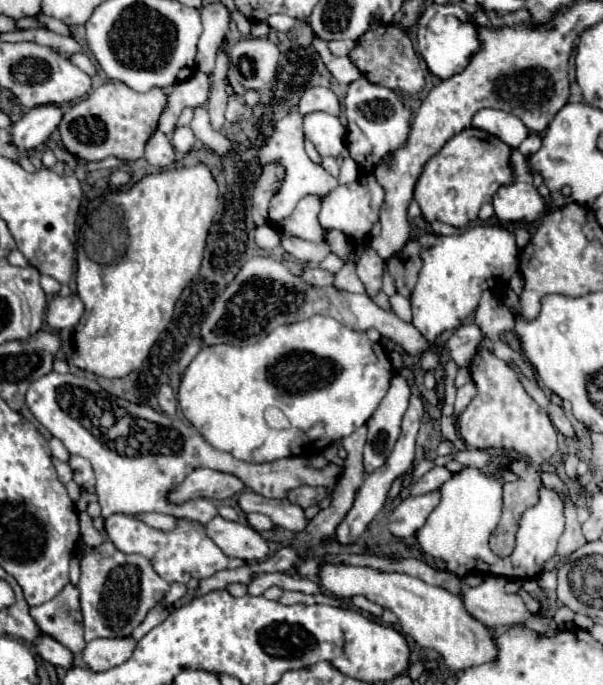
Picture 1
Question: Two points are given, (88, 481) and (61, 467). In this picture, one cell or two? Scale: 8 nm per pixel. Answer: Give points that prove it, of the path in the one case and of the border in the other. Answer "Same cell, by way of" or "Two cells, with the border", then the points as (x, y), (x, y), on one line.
Two cells, with the border (68, 462), (73, 471), (73, 480)

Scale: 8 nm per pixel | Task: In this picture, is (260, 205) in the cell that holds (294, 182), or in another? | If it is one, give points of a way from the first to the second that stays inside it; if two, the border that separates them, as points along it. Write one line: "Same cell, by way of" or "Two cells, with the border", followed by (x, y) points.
Two cells, with the border (263, 166), (279, 162), (286, 171), (285, 180), (275, 191), (269, 205), (270, 224)

